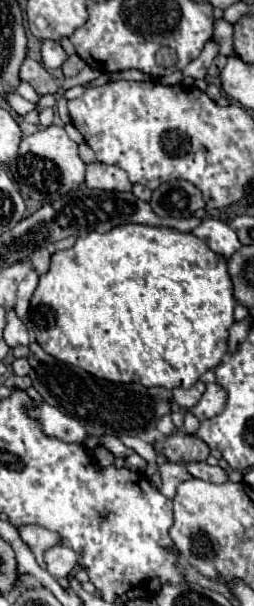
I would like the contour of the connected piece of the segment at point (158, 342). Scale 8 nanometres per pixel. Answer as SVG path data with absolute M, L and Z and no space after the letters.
M119 225L107 233L97 233L91 231L85 237L77 237L75 245L65 251L57 251L51 255L51 267L47 273L39 277L39 285L31 297L31 307L29 307L29 321L35 333L37 343L43 347L45 353L51 357L81 367L87 373L107 379L113 383L129 383L129 379L137 379L137 383L145 383L145 387L191 387L199 381L199 377L217 367L227 353L227 337L229 337L229 327L235 323L233 319L233 309L237 301L233 295L233 283L227 273L227 261L223 255L217 255L207 247L203 239L197 239L193 233L181 233L171 227L149 227L149 225Z

